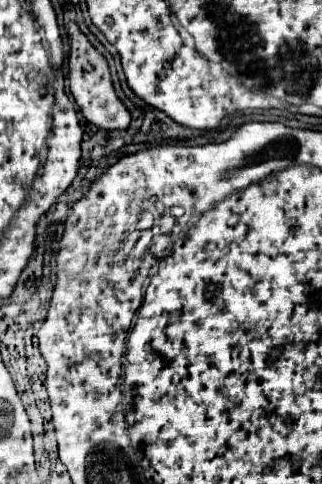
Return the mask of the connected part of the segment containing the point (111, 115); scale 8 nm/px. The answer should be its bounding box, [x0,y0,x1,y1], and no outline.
[67,25,131,131]

